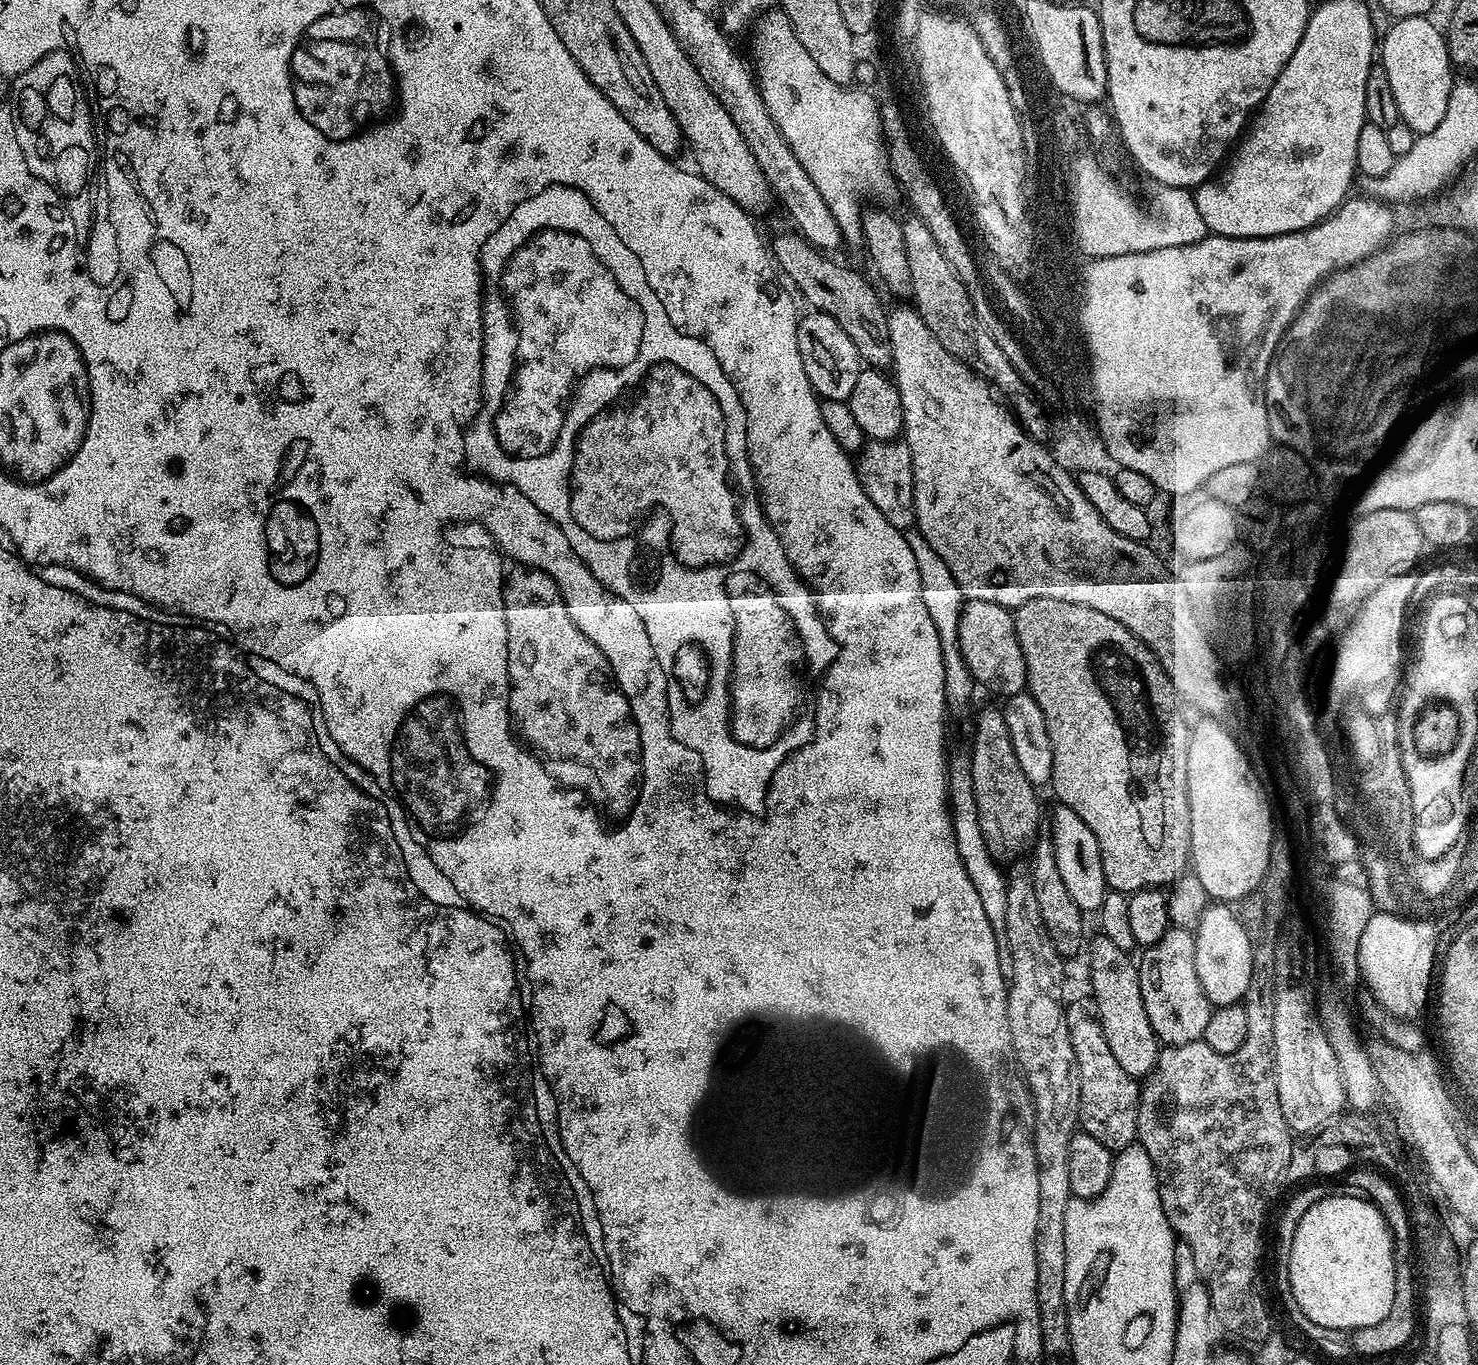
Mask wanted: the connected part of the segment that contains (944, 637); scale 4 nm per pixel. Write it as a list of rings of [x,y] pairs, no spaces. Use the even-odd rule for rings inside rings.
[[[915,530],[907,533],[910,551],[914,554],[914,563],[918,568],[918,578],[922,584],[922,602],[926,606],[927,613],[934,624],[934,630],[938,632],[938,642],[942,648],[942,666],[944,667],[944,691],[947,699],[956,708],[964,708],[968,704],[968,695],[974,689],[974,681],[966,662],[961,656],[958,646],[958,618],[964,608],[966,597],[958,586],[954,574],[950,574],[950,566],[938,558],[938,553],[922,533]]]

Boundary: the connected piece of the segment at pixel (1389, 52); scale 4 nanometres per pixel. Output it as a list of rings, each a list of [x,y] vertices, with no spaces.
[[[1427,15],[1405,16],[1397,19],[1393,23],[1396,25],[1385,36],[1384,33],[1382,36],[1382,56],[1384,52],[1382,66],[1386,70],[1386,78],[1390,78],[1390,90],[1394,90],[1394,102],[1398,102],[1400,120],[1418,134],[1434,130],[1434,126],[1438,126],[1438,122],[1442,122],[1454,83],[1454,77],[1452,77],[1454,61],[1448,54],[1445,33],[1441,29],[1439,32],[1428,19]]]

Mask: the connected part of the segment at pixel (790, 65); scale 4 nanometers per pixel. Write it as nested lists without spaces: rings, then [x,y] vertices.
[[[768,10],[759,17],[760,20],[756,24],[756,33],[752,36],[752,56],[754,61],[754,76],[758,81],[758,87],[762,98],[766,102],[766,110],[770,110],[770,118],[774,118],[774,122],[778,126],[778,130],[782,134],[782,138],[786,140],[790,146],[790,150],[794,150],[794,154],[798,158],[798,162],[802,162],[802,166],[807,170],[810,178],[814,182],[814,186],[818,188],[822,194],[822,198],[826,200],[830,206],[830,210],[834,214],[834,218],[840,227],[841,237],[845,241],[848,240],[852,244],[859,245],[861,243],[861,217],[862,208],[856,205],[856,192],[880,192],[887,186],[890,181],[890,172],[886,167],[886,141],[884,133],[880,127],[880,104],[871,96],[871,91],[860,90],[864,92],[855,92],[855,87],[845,86],[834,82],[830,78],[826,78],[826,74],[822,74],[822,70],[818,70],[818,62],[814,62],[814,58],[810,58],[810,54],[806,54],[806,49],[802,47],[802,42],[798,42],[795,30],[790,26],[790,18],[786,18],[783,10]]]

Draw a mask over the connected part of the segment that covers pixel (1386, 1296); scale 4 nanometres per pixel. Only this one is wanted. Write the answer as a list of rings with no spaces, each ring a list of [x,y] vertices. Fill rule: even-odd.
[[[1324,1194],[1302,1218],[1290,1250],[1289,1280],[1296,1304],[1318,1326],[1355,1330],[1374,1326],[1390,1314],[1396,1285],[1396,1250],[1392,1229],[1369,1199],[1347,1194]]]

